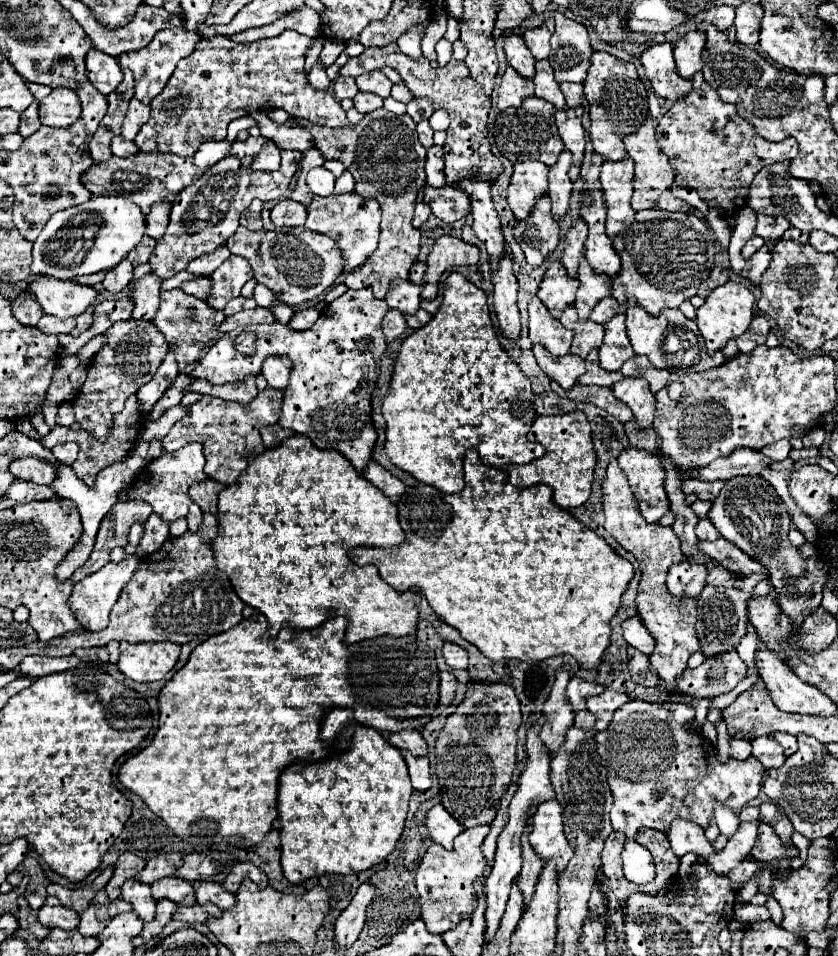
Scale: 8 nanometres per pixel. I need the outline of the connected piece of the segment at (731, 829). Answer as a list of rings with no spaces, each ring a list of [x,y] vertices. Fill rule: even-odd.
[[[716,808],[716,824],[726,838],[732,838],[738,830],[740,820],[738,814],[734,814],[730,808]]]

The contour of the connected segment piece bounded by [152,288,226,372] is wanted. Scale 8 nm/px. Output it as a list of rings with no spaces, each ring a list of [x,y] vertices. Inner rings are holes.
[[[174,288],[174,290],[160,292],[160,310],[152,322],[166,336],[166,340],[172,340],[172,344],[176,344],[178,368],[180,368],[180,372],[188,372],[196,364],[196,360],[204,354],[204,350],[220,338],[220,326],[224,320],[226,320],[226,316],[222,310],[216,310],[200,300],[194,300],[184,290]],[[188,308],[196,308],[196,314],[190,316]]]

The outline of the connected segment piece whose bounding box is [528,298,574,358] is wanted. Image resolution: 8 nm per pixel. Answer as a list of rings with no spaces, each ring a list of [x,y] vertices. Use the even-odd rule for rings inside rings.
[[[536,298],[528,306],[530,312],[530,340],[532,344],[542,344],[552,356],[560,358],[570,352],[572,344],[572,330],[566,330],[558,320],[550,316],[546,306]]]

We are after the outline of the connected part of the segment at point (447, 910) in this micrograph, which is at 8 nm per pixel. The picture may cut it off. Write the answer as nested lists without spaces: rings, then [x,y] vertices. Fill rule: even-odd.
[[[488,826],[466,828],[456,836],[452,850],[446,850],[440,844],[432,844],[424,854],[416,874],[416,890],[420,896],[422,920],[428,932],[444,934],[448,932],[448,928],[454,928],[464,916],[472,912],[476,900],[476,892],[472,892],[472,882],[486,874],[486,858],[480,850],[486,834]]]

